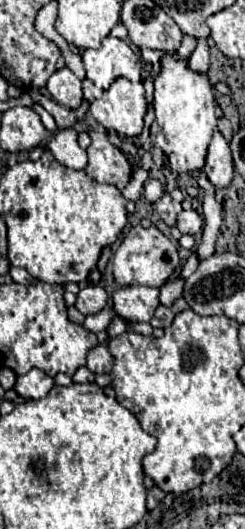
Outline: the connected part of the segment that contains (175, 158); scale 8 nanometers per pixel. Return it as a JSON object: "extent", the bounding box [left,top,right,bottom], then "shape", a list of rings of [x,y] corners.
{"extent":[154,51,216,171],"shape":[[[166,51],[160,59],[160,71],[154,75],[154,111],[158,121],[158,147],[168,155],[176,171],[194,171],[204,167],[206,149],[216,129],[214,85],[206,73],[190,69],[190,57],[178,51]]]}

